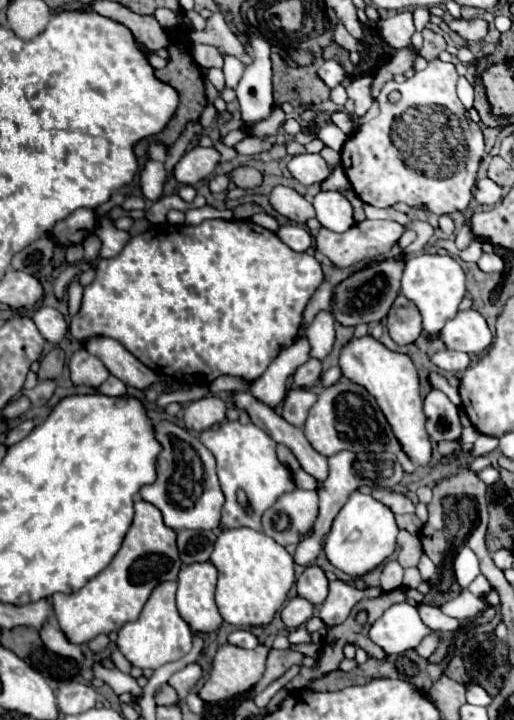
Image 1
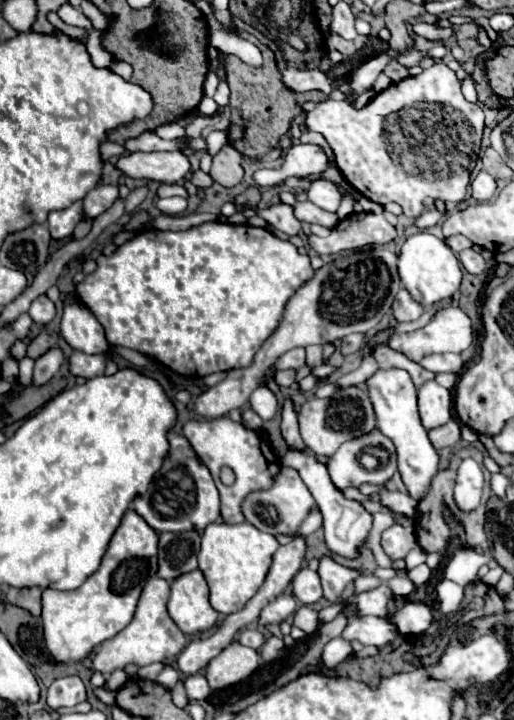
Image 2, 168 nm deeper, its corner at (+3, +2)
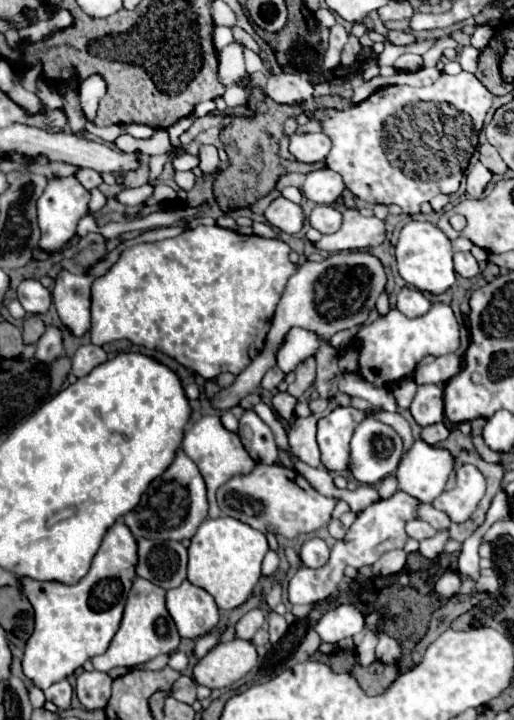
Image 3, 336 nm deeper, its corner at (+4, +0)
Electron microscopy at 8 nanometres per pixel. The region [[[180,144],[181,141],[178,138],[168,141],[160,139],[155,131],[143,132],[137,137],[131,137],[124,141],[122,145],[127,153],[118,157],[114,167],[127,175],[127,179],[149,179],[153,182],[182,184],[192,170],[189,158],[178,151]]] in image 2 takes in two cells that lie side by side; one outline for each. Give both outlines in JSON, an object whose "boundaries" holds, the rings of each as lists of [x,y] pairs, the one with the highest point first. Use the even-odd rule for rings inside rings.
{"boundaries":[[[[155,131],[143,132],[137,137],[131,137],[122,144],[126,152],[134,151],[174,151],[180,148],[181,141],[178,138],[173,140],[160,139]]],[[[178,150],[166,152],[128,152],[118,157],[118,161],[115,162],[114,167],[119,169],[124,175],[127,175],[127,179],[149,179],[153,182],[159,181],[167,184],[182,184],[192,171],[189,158]]]]}

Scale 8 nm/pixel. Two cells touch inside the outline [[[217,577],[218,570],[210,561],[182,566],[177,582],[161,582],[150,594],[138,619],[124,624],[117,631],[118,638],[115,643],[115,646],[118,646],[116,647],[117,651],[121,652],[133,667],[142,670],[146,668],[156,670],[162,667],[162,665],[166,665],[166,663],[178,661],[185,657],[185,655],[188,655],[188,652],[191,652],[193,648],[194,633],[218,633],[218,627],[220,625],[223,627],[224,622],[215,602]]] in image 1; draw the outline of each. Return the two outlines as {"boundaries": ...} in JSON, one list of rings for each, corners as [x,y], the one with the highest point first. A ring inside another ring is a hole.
{"boundaries":[[[[210,561],[184,565],[178,575],[178,587],[175,597],[177,609],[182,619],[190,625],[194,633],[218,633],[218,627],[224,625],[215,602],[217,577],[218,570]]],[[[174,581],[161,582],[150,594],[138,619],[124,624],[117,631],[116,649],[133,667],[156,670],[166,663],[182,659],[191,652],[194,632],[178,612],[175,598],[177,587],[178,584]]]]}

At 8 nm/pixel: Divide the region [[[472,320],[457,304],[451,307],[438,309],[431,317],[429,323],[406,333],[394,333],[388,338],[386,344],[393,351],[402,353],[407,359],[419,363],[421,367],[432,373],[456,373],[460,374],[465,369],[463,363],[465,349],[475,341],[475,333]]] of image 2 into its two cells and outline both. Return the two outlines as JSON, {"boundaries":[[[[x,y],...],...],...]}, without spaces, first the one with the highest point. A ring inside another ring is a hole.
{"boundaries":[[[[457,304],[451,307],[438,309],[431,317],[429,323],[416,329],[416,331],[406,333],[394,333],[388,338],[386,344],[393,351],[402,353],[407,359],[419,363],[423,357],[441,353],[465,354],[465,349],[475,341],[475,333],[472,320],[467,316]]],[[[441,353],[423,357],[419,365],[432,373],[456,373],[460,374],[465,369],[464,355],[458,353]]]]}

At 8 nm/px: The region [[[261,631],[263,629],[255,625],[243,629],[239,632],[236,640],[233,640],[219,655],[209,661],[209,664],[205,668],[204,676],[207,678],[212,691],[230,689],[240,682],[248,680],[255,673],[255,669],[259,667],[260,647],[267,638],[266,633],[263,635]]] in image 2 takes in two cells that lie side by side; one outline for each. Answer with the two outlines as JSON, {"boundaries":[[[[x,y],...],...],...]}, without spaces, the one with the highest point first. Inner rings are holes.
{"boundaries":[[[[252,625],[240,631],[237,636],[237,640],[239,640],[239,643],[242,643],[242,645],[246,645],[246,647],[252,647],[253,649],[259,651],[260,647],[267,638],[266,633],[263,635],[261,631],[263,631],[261,627]]],[[[233,640],[207,664],[204,676],[209,687],[212,691],[230,689],[248,680],[259,667],[259,655],[258,650]]]]}

